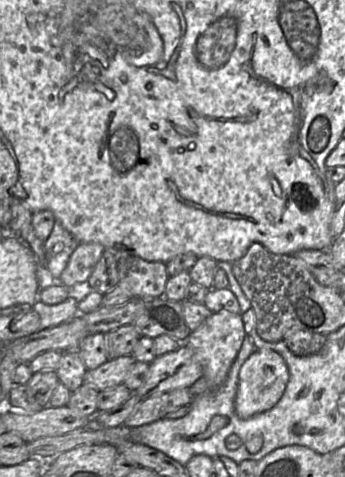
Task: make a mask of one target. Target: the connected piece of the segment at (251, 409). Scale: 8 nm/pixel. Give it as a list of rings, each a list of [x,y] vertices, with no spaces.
[[[257,349],[242,364],[235,396],[235,411],[239,418],[248,419],[273,408],[281,399],[289,380],[285,360],[269,349]]]

